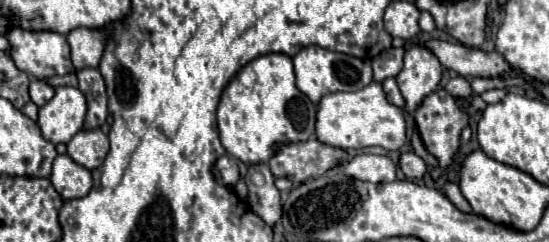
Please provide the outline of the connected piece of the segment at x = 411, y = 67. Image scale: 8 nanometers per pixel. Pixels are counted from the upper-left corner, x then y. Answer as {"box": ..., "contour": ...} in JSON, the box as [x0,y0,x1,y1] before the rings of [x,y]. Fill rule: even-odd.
{"box":[396,48,442,112],"contour":[[[424,48],[424,52],[408,50],[404,56],[404,68],[396,80],[406,100],[408,112],[414,112],[424,96],[438,88],[442,80],[442,64],[428,48]]]}

